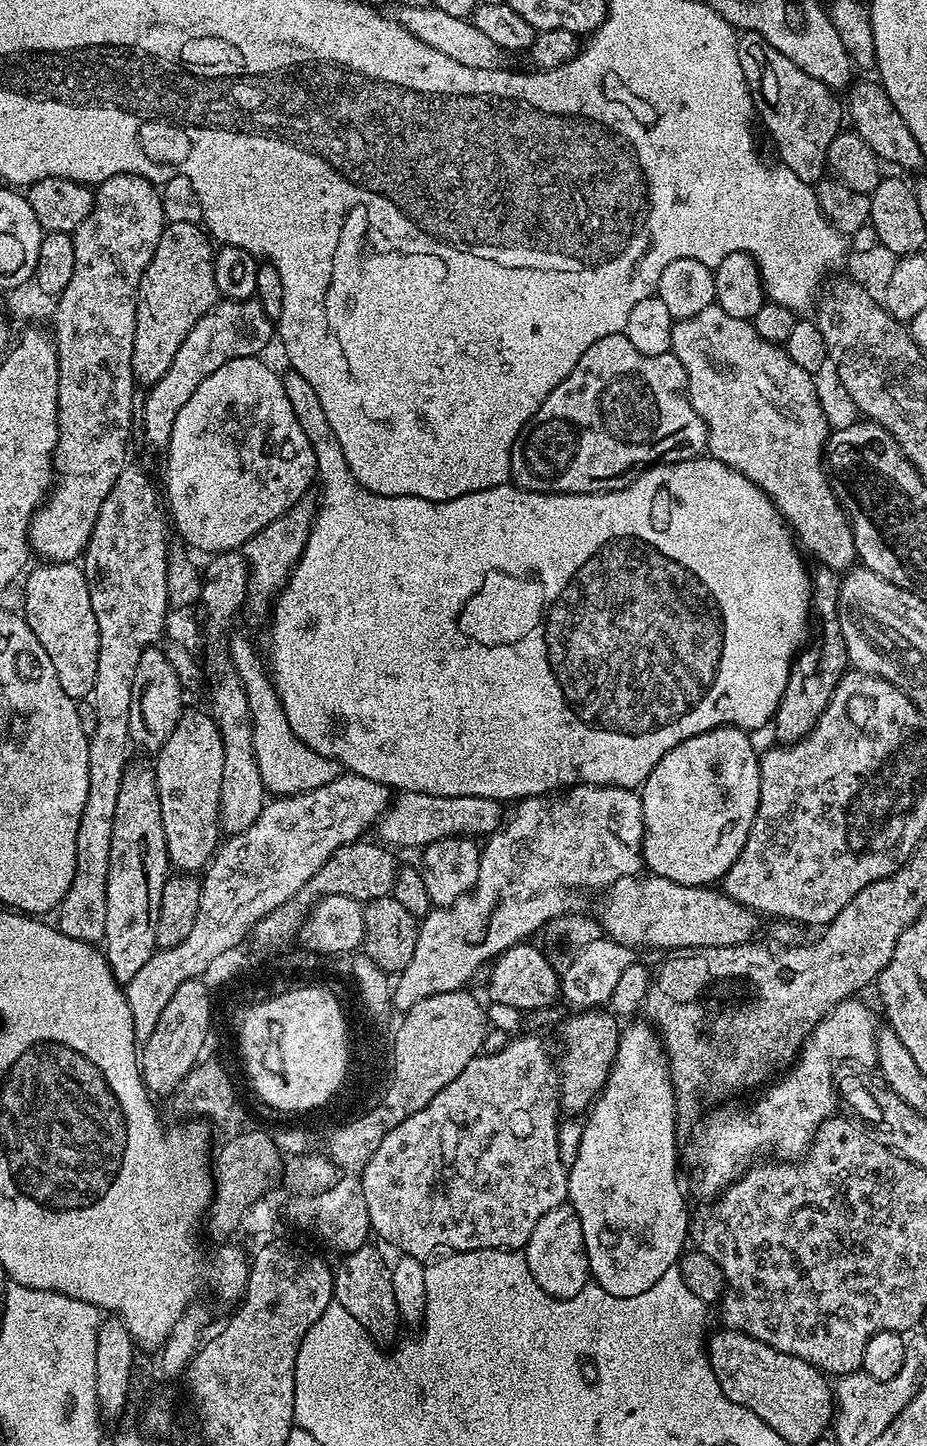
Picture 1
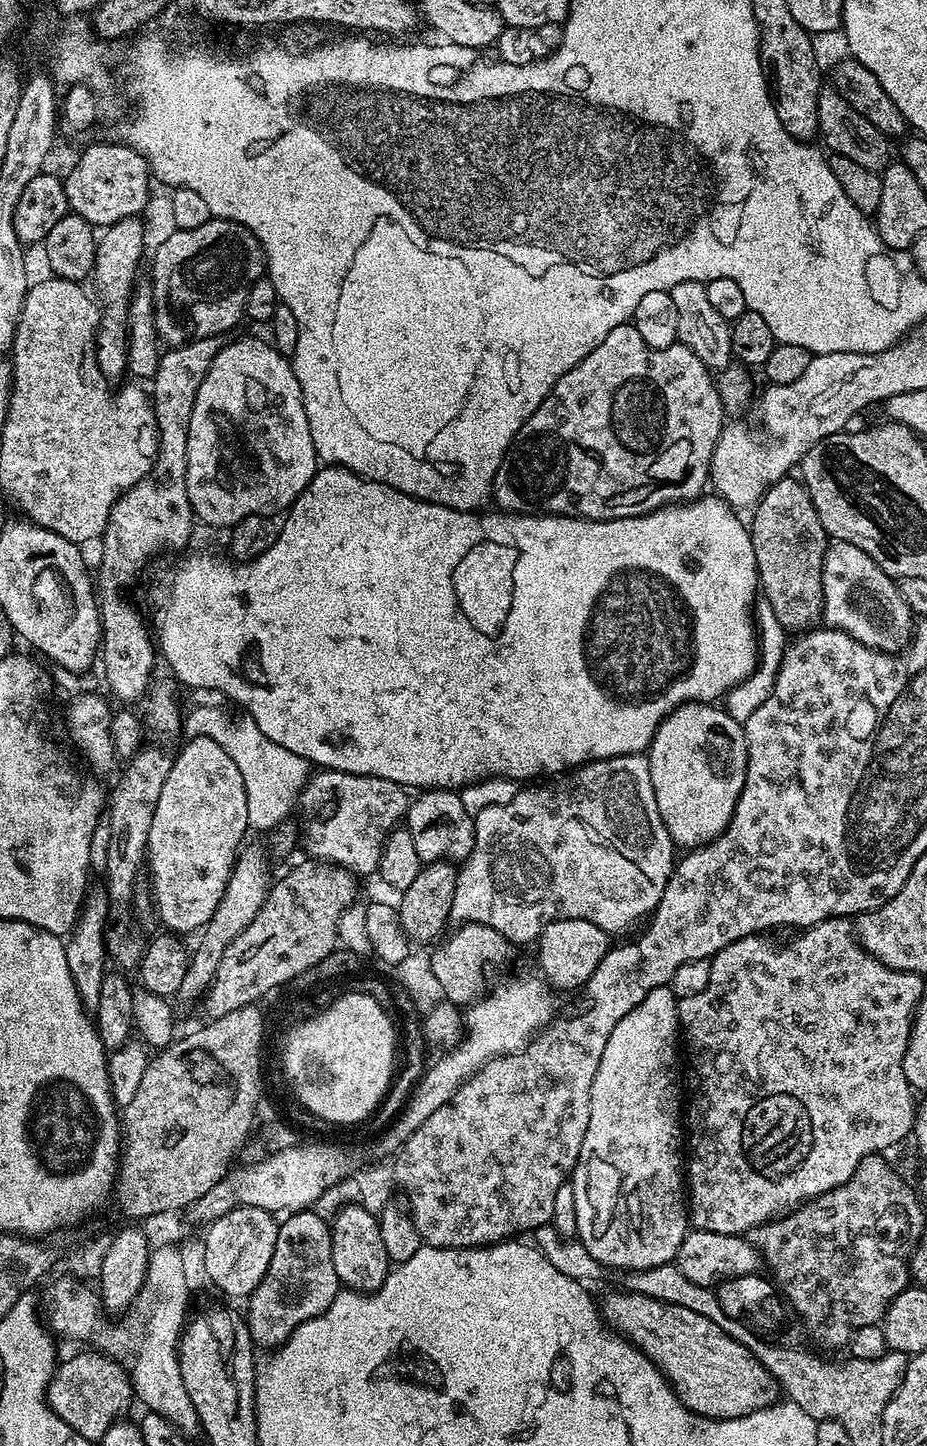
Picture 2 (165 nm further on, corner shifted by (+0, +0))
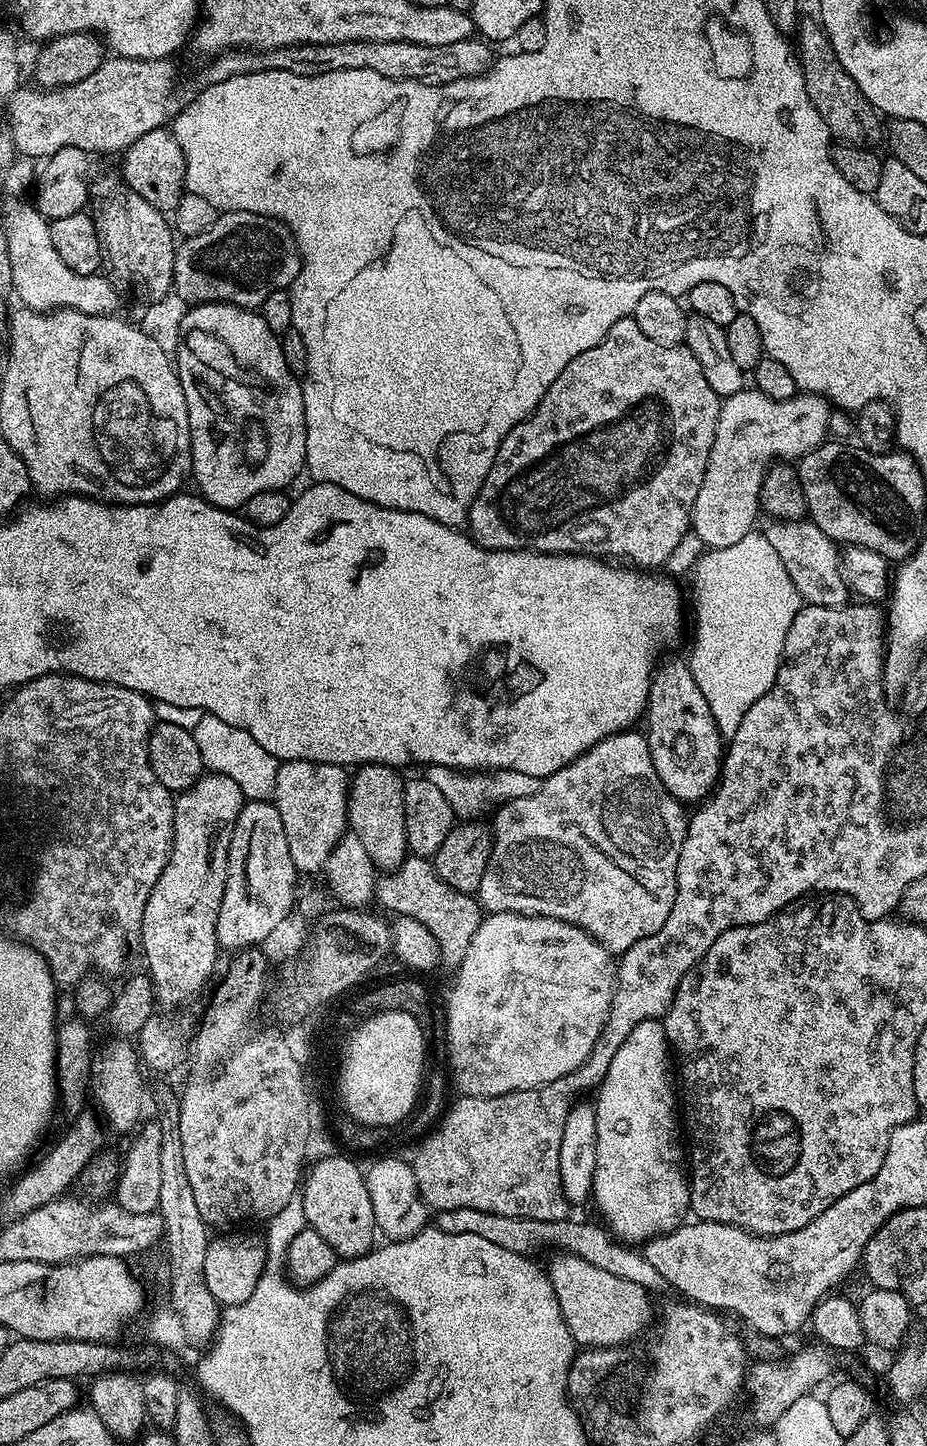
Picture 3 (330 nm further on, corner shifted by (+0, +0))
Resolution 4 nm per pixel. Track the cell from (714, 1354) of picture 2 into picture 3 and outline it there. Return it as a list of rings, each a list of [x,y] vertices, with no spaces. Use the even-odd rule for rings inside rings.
[[[556,1254],[546,1271],[554,1286],[554,1294],[558,1298],[558,1306],[566,1324],[570,1326],[572,1337],[577,1345],[588,1348],[617,1348],[619,1344],[631,1344],[648,1323],[653,1323],[654,1308],[649,1289],[638,1286],[634,1282],[626,1282],[626,1278],[617,1278],[586,1262],[586,1258],[578,1258],[567,1254]]]

